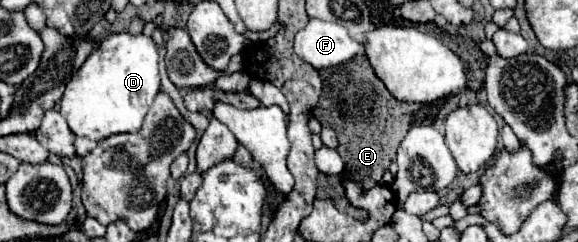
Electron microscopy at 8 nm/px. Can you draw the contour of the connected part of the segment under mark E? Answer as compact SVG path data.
M364 54L354 56L352 60L338 64L334 68L322 68L322 94L314 108L314 118L328 128L334 128L338 138L336 152L344 160L344 174L327 176L320 173L316 198L332 200L340 212L350 214L354 218L366 216L346 200L344 182L356 182L362 186L362 192L370 190L374 184L382 180L382 174L388 170L390 162L396 160L396 150L404 140L406 132L412 126L412 116L420 108L416 104L398 102L382 84L382 80L374 74L368 58Z

